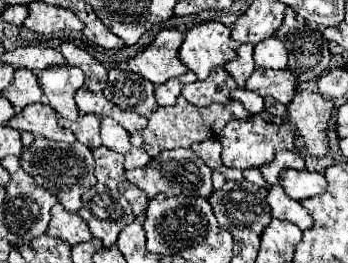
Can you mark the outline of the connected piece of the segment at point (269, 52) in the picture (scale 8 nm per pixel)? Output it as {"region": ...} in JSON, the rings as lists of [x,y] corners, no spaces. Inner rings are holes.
{"region":[[[272,36],[268,40],[262,40],[254,48],[254,60],[256,60],[256,66],[260,68],[286,68],[288,50],[282,40]]]}

